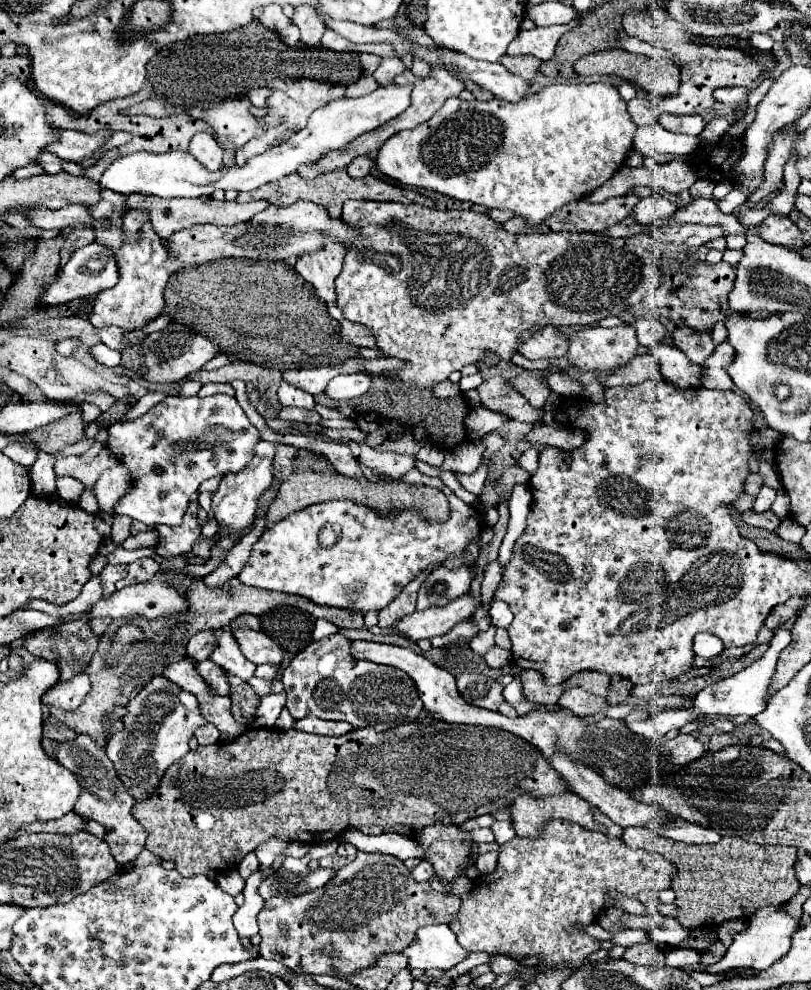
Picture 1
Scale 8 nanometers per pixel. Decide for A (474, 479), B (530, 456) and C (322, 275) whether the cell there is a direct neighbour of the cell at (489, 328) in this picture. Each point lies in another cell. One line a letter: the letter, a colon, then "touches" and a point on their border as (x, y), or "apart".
A: apart
B: apart
C: touches (337, 276)

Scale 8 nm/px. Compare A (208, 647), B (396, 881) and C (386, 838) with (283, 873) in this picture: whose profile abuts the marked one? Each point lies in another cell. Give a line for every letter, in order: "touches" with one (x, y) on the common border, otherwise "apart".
A: apart
B: touches (303, 893)
C: apart

